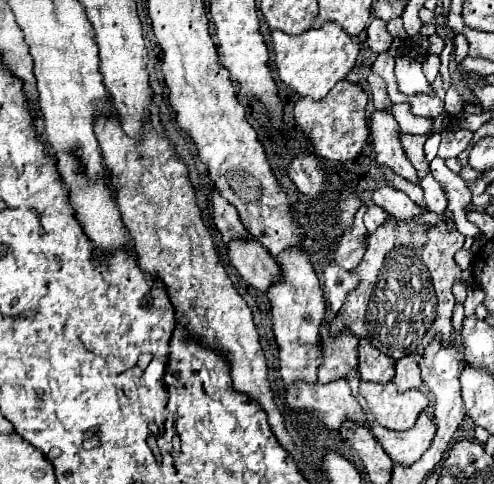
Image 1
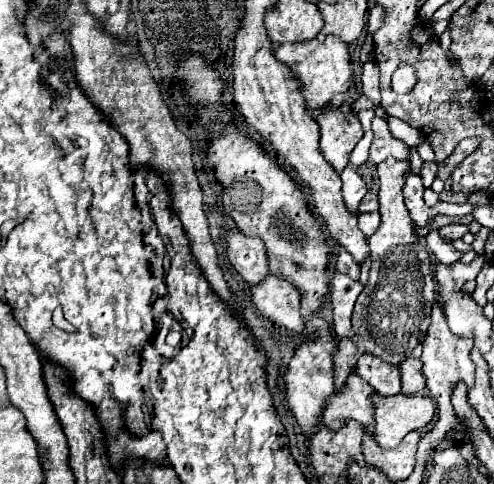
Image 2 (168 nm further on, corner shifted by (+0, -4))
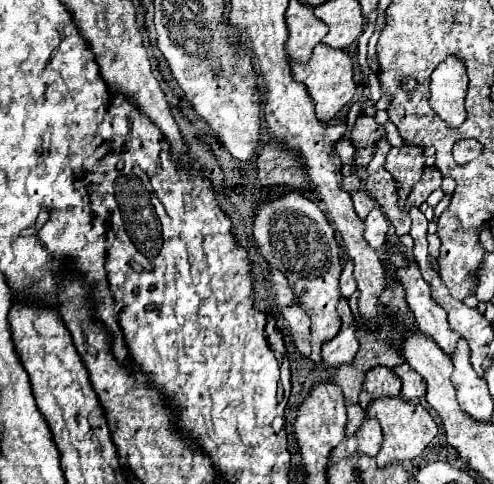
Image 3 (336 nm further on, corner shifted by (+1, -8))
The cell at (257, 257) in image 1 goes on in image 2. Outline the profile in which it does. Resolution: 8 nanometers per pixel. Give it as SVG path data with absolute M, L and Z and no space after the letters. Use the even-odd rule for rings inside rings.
M268 276L262 284L252 286L252 302L276 324L296 334L304 332L304 320L300 318L300 292L296 292L286 280Z

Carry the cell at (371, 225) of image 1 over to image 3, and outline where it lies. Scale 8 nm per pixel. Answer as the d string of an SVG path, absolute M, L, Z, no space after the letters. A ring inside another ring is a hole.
M373 208L373 212L363 220L365 222L365 240L369 242L371 248L381 248L381 244L385 244L387 240L387 220L383 216L383 212L379 208Z

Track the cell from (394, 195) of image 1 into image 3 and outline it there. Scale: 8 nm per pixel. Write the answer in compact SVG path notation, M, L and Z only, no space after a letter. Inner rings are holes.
M357 190L351 194L353 204L355 204L355 212L359 218L365 218L373 208L375 208L375 200L365 192L365 190Z

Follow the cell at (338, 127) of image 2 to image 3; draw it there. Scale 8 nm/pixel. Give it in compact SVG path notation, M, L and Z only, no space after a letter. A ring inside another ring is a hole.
M347 136L339 138L339 140L333 144L333 152L341 158L341 164L343 164L341 172L343 172L343 176L349 176L349 172L351 172L351 162L353 162L353 156L355 156L355 146L353 146L353 142L351 142Z

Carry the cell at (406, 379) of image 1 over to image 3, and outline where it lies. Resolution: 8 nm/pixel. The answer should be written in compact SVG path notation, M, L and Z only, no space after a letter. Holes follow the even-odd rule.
M407 362L401 364L401 366L395 366L393 372L403 382L401 394L403 394L405 400L415 400L415 398L423 398L425 396L425 380Z

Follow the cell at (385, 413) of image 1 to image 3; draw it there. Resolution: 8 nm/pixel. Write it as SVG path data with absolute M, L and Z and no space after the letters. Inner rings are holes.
M377 398L369 404L367 414L375 416L383 430L383 444L381 444L379 454L375 456L379 466L387 466L391 460L407 460L407 458L419 456L423 452L423 448L437 434L437 424L435 424L433 416L429 414L429 410L423 408L421 404L403 402L401 398Z

